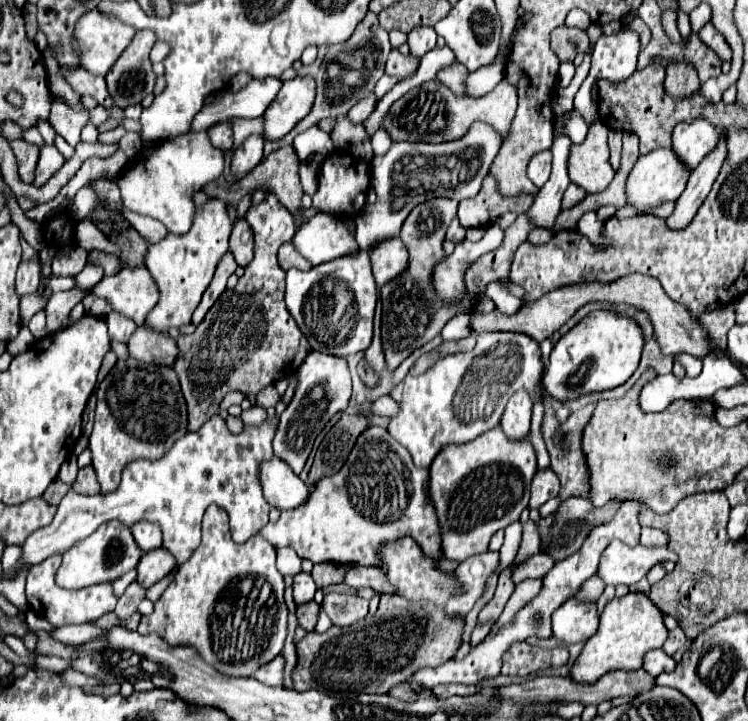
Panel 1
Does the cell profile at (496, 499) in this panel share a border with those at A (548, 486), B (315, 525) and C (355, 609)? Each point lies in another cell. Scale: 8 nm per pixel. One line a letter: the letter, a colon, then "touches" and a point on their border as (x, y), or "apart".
A: touches (529, 487)
B: touches (435, 513)
C: apart

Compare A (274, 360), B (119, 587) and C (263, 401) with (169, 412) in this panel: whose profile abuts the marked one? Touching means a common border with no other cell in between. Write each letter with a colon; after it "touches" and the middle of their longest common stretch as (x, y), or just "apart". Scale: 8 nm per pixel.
A: touches (182, 396)
B: apart
C: apart

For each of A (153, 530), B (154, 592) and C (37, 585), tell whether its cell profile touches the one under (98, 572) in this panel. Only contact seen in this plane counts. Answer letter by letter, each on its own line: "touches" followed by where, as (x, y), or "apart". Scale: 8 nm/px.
A: touches (134, 539)
B: apart
C: touches (74, 589)

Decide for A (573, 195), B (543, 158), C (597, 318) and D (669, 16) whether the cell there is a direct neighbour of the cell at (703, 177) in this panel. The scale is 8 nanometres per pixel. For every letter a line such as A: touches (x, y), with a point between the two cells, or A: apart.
A: apart
B: apart
C: apart
D: apart

